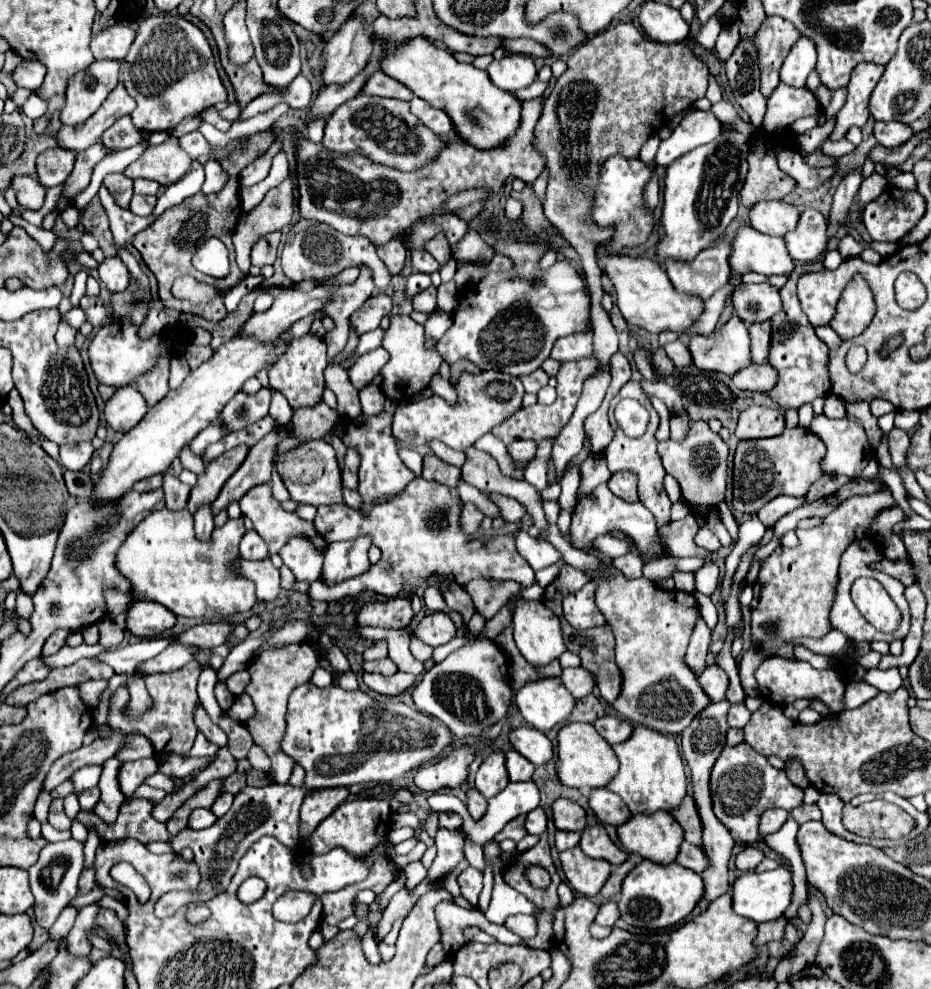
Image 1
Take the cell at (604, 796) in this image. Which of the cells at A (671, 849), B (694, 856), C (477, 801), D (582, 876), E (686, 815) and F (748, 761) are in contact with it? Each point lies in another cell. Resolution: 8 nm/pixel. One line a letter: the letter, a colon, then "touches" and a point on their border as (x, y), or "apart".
A: touches (625, 821)
B: apart
C: apart
D: apart
E: apart
F: apart

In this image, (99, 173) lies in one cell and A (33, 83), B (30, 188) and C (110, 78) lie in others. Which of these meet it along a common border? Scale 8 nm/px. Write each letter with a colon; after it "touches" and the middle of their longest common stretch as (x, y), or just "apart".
A: apart
B: apart
C: apart

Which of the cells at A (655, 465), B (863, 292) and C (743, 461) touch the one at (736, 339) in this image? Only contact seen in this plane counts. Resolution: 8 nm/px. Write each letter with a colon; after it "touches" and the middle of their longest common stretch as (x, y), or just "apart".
A: apart
B: apart
C: apart

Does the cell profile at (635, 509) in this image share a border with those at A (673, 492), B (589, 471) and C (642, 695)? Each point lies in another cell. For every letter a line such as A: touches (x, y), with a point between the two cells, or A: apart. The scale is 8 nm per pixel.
A: apart
B: touches (593, 489)
C: touches (587, 553)

